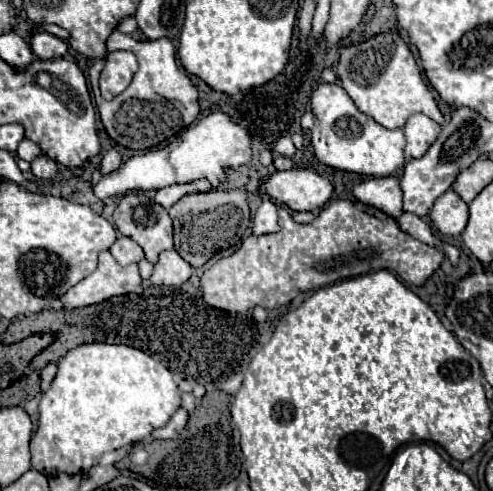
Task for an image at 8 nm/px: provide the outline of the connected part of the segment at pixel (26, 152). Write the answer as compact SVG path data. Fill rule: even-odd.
M24 140L24 142L20 142L20 146L18 146L18 152L16 152L22 160L26 160L26 162L32 162L34 158L38 158L38 156L42 156L42 154L46 154L42 148L40 148L40 144L36 144L36 142L32 142L32 140Z

